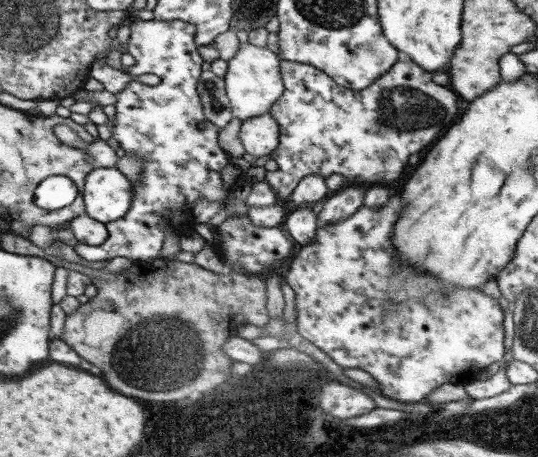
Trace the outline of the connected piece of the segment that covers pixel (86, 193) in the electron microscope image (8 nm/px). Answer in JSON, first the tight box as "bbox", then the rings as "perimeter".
{"bbox":[81,167,132,224],"perimeter":[[[115,167],[89,171],[81,191],[84,214],[103,224],[121,219],[132,205],[131,184]]]}

